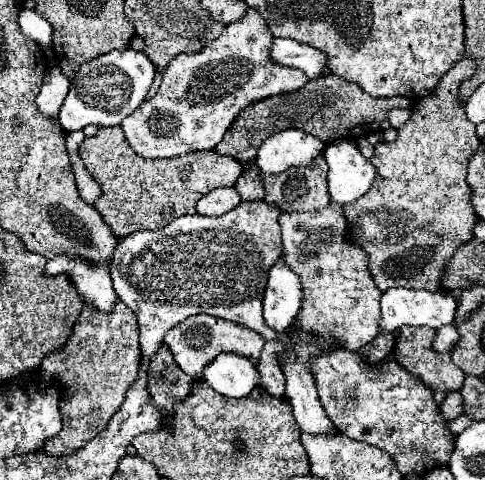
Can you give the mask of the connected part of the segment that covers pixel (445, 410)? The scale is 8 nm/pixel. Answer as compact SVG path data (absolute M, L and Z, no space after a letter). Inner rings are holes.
M453 391L445 397L445 401L441 405L441 413L445 419L451 419L451 421L463 413L463 399L461 399L459 391Z

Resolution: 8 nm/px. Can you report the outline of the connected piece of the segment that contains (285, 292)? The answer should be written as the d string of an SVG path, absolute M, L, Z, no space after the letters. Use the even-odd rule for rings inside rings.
M279 259L269 269L269 283L263 297L263 317L273 331L285 331L291 327L301 307L301 281L299 277Z

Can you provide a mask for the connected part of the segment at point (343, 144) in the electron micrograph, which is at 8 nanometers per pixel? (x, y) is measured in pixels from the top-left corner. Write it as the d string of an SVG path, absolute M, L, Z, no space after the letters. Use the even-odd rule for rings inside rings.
M337 141L327 145L325 159L329 165L329 195L331 201L357 201L377 179L377 169L365 159L353 141Z

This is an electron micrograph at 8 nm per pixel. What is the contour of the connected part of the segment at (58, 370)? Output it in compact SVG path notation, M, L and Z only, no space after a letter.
M119 299L111 313L99 313L91 305L85 305L65 347L45 355L41 363L41 381L47 385L55 379L63 387L63 429L45 441L43 451L49 455L73 453L97 437L121 407L129 385L137 377L139 363L139 325L133 311L129 311Z

